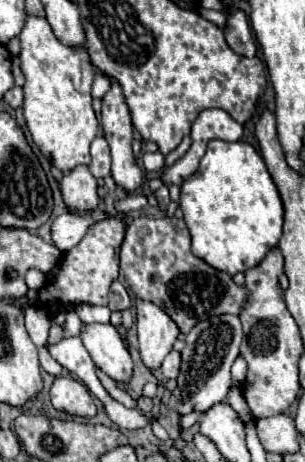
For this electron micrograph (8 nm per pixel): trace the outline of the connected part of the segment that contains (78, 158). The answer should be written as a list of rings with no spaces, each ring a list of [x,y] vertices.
[[[28,16],[26,26],[20,32],[20,68],[26,76],[24,88],[24,118],[28,124],[28,130],[38,144],[40,152],[54,162],[56,168],[62,170],[62,174],[70,172],[70,168],[78,164],[88,164],[90,162],[90,144],[98,134],[98,120],[92,110],[92,82],[94,82],[94,66],[90,62],[90,56],[84,46],[66,46],[62,44],[46,18],[42,16]]]

